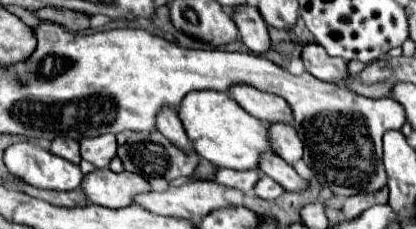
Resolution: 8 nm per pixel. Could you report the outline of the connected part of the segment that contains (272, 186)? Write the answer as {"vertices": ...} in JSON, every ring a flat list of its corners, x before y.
{"vertices":[[262,176,262,178,258,180,258,184,256,184,254,192,256,192,260,198,266,198,266,200,274,200,274,198,278,198,278,196,284,192,284,188,282,188,278,182,270,180,268,176]]}

